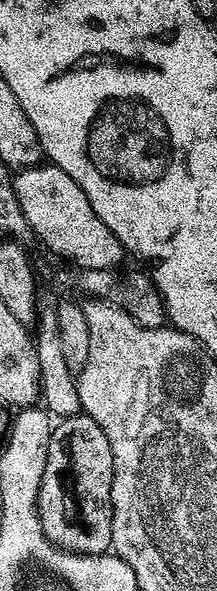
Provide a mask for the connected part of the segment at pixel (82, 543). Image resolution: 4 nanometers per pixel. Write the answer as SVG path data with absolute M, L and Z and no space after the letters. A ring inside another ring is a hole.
M85 413L77 415L68 415L61 420L62 423L53 428L50 433L50 440L46 446L46 464L44 465L44 477L38 486L38 519L42 522L42 532L47 535L50 542L65 547L67 551L74 551L77 555L104 555L111 550L112 547L112 501L110 494L112 493L112 481L114 480L114 458L112 457L112 445L108 441L108 437L104 437L104 429L100 429L100 425L96 425L96 421L92 421L92 417Z

